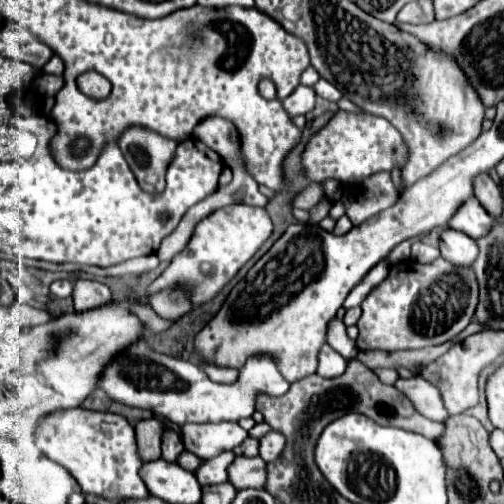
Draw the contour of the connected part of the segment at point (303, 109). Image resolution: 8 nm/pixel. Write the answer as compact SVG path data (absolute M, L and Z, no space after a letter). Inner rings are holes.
M298 86L282 104L284 104L286 112L292 116L306 114L316 106L316 92L308 86Z

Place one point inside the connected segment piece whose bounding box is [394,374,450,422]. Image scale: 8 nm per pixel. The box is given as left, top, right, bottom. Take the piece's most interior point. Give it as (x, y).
(427, 400)

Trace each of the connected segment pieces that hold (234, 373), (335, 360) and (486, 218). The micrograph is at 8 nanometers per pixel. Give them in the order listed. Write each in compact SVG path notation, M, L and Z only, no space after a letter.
M198 364L204 368L204 372L208 374L208 378L212 378L214 382L222 382L222 384L232 384L234 380L238 380L238 370L232 370L232 368L218 368L218 366L212 366L212 364Z
M328 344L322 346L320 362L318 362L318 374L320 374L322 378L336 378L336 376L344 374L346 364L348 364L348 362L346 362L336 350L332 350Z
M476 198L466 200L448 222L450 228L468 234L474 240L486 236L486 232L490 232L492 224L494 224L494 218L482 208L482 204Z

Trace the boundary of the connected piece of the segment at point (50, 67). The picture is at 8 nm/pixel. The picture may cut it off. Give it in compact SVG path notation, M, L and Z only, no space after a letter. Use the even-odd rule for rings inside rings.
M52 56L50 58L50 62L42 68L46 74L58 74L58 76L62 76L62 72L64 72L64 62L62 62L62 58L60 56Z

